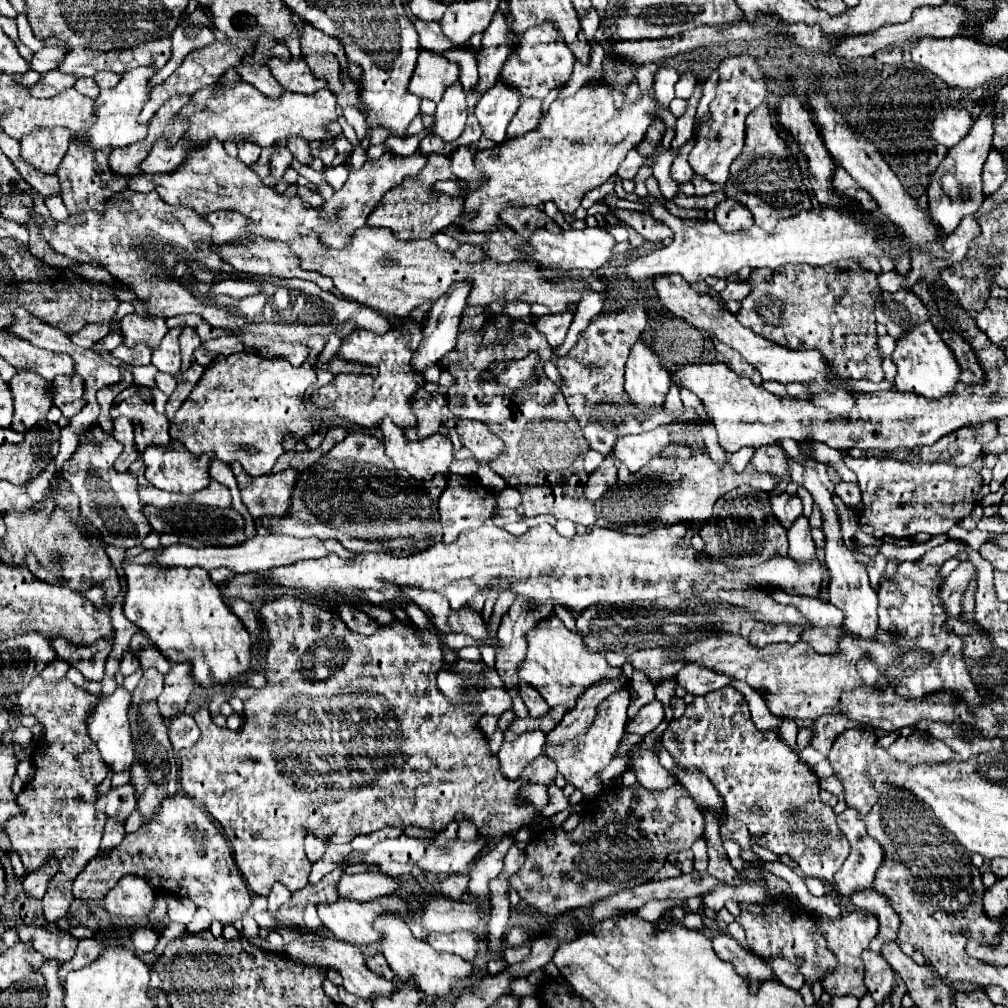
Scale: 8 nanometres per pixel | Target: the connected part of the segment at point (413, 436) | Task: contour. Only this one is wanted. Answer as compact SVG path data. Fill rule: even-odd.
M418 389L414 393L414 401L420 401L418 409L416 409L416 415L418 415L418 427L412 429L412 431L406 431L404 435L410 439L410 441L420 441L420 439L428 439L428 435L434 435L442 423L442 407L446 405L446 397L436 393L436 395L430 395L426 393L422 397L422 391L424 389Z

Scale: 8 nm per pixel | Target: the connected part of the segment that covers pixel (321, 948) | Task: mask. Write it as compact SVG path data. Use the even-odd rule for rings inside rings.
M306 935L306 941L292 941L286 945L286 955L290 959L296 959L300 963L308 963L308 965L316 965L316 963L324 963L324 967L328 969L336 969L342 977L344 977L344 987L346 991L350 991L356 997L362 999L374 999L374 997L390 997L394 995L400 985L396 981L386 981L380 975L372 973L366 965L364 965L364 957L360 953L360 947L348 945L348 943L340 943L334 937L314 937L314 935Z

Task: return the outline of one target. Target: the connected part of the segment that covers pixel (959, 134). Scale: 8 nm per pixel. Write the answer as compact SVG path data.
M942 109L938 111L932 127L932 135L936 143L942 143L944 147L954 147L960 139L968 135L968 131L974 125L974 117L966 109Z

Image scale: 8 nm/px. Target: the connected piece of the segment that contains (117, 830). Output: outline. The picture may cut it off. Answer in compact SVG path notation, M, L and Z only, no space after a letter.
M108 819L106 821L106 829L104 829L104 837L102 843L98 847L98 855L104 857L108 855L112 849L116 849L120 845L120 841L124 839L124 825L118 823L116 819Z

